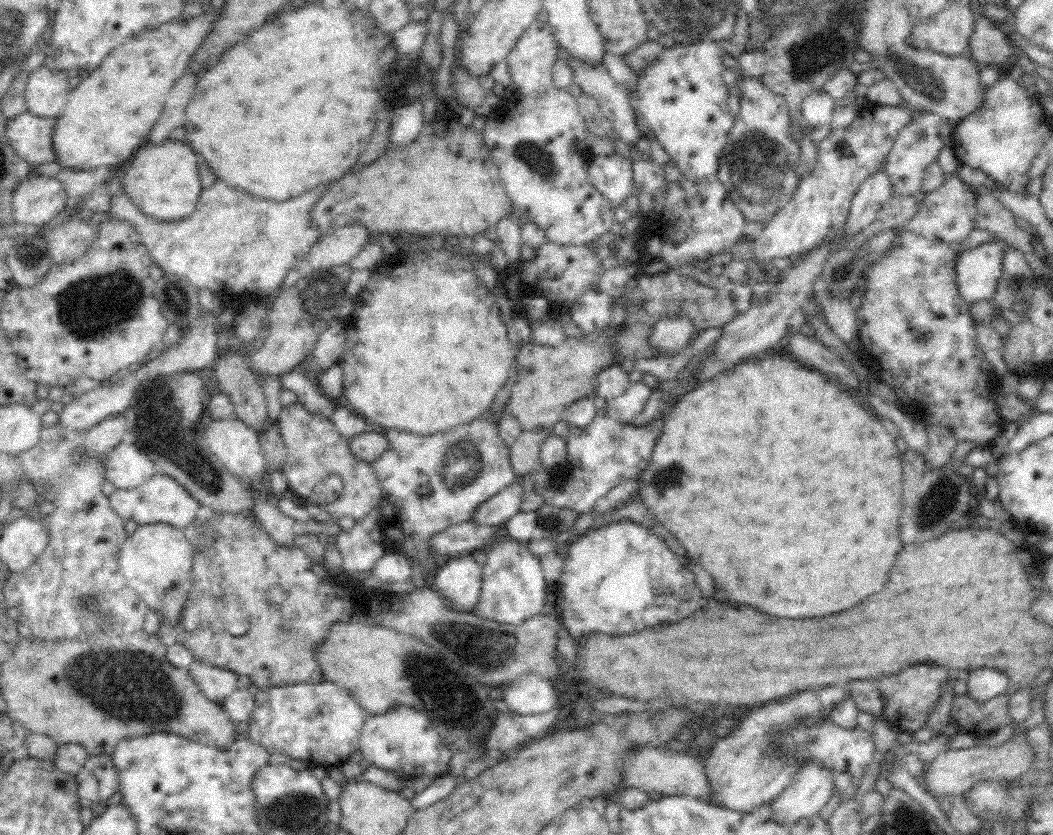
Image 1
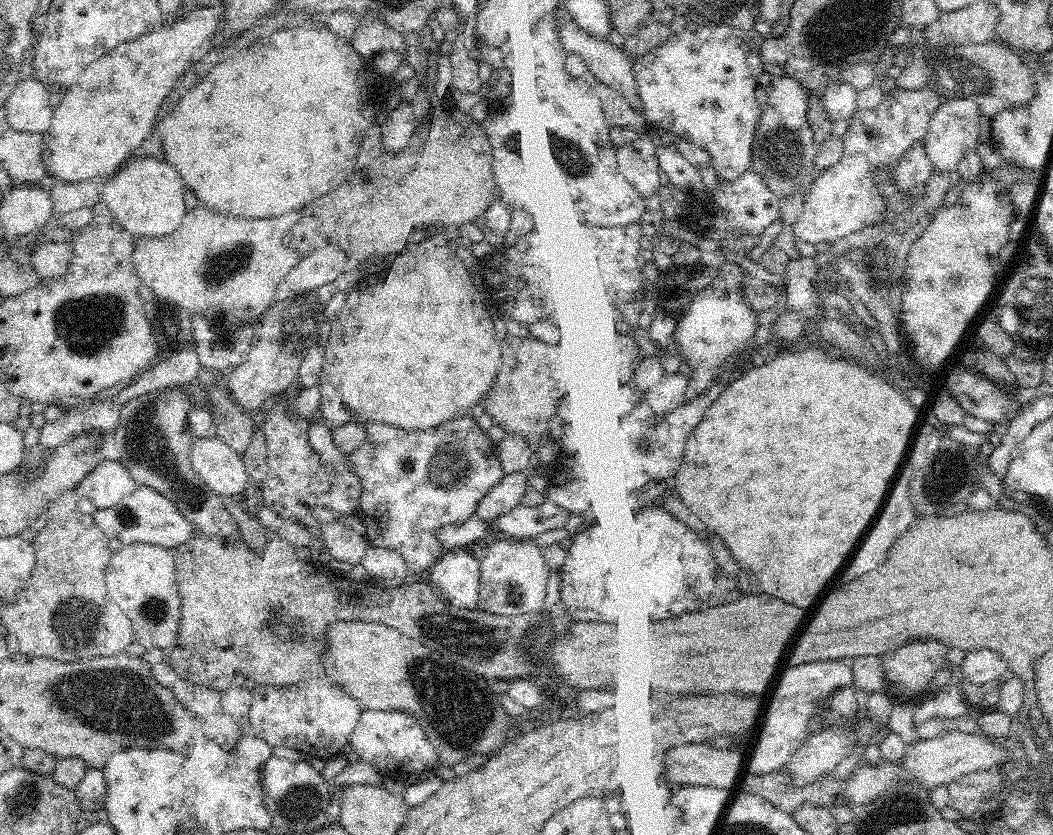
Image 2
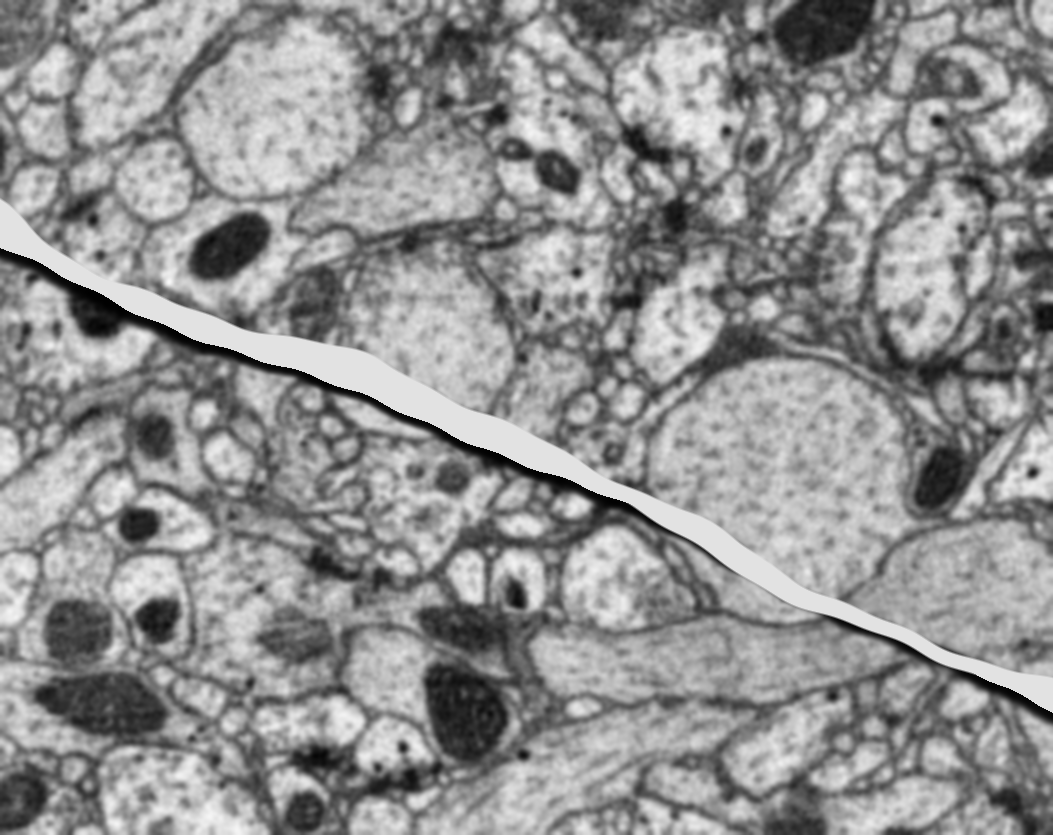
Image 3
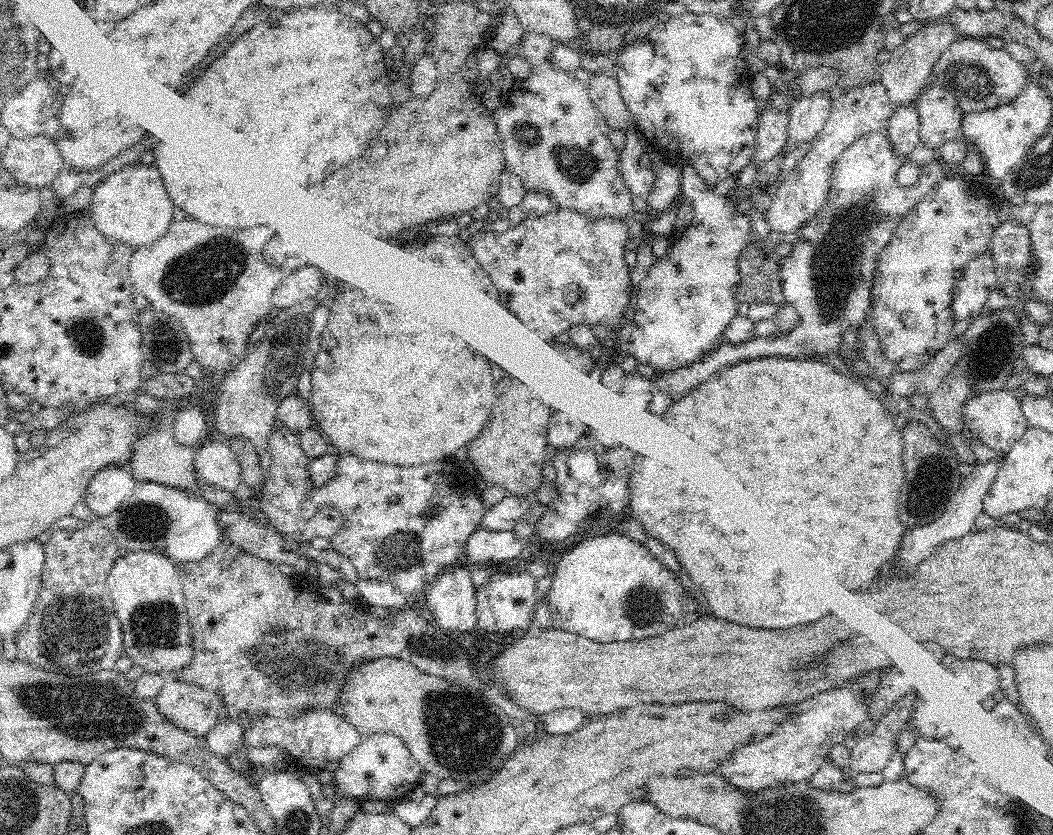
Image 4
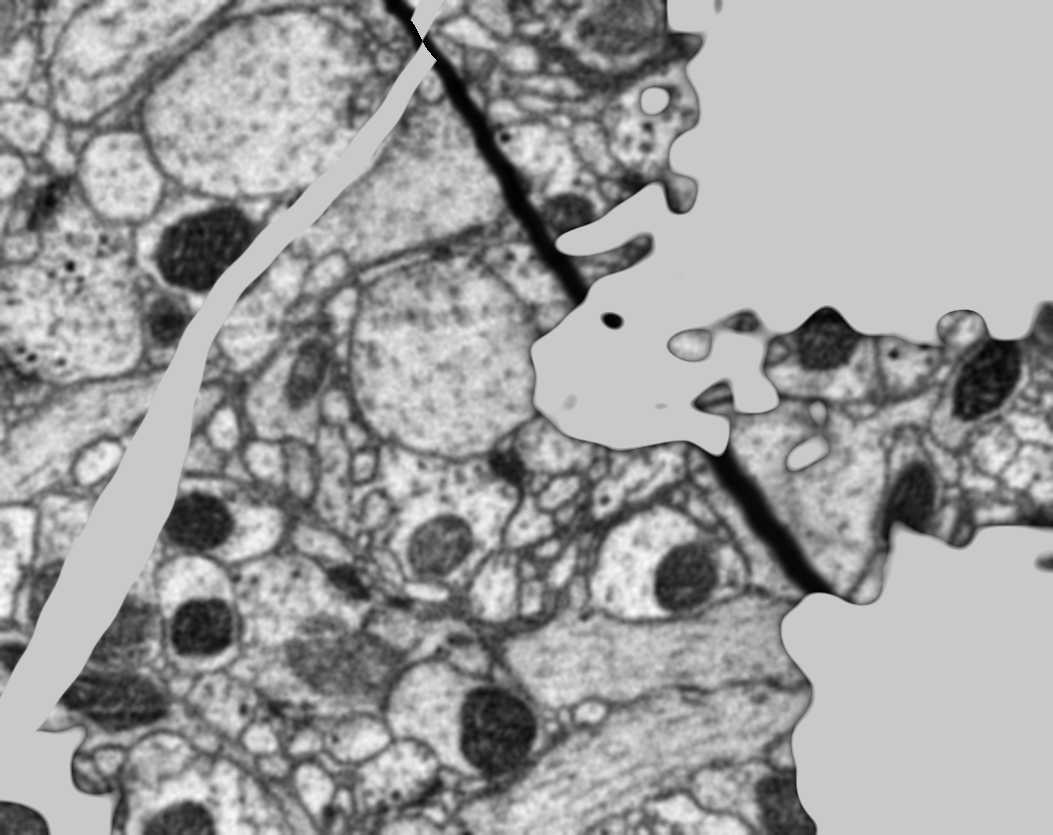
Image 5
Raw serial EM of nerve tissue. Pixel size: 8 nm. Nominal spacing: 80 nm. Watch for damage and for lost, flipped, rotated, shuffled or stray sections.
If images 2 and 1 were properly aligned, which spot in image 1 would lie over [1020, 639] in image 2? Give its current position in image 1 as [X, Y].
[1013, 658]

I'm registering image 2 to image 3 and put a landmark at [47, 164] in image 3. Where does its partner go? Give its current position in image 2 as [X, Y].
[32, 187]

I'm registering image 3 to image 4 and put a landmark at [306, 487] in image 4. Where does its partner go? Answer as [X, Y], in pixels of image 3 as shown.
[319, 468]

